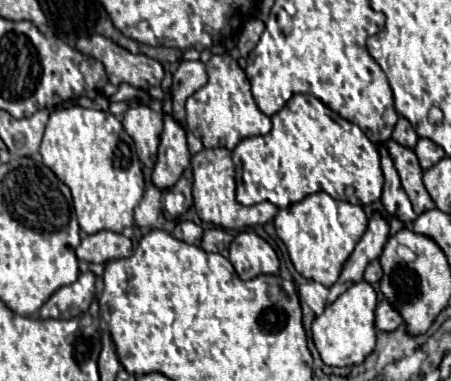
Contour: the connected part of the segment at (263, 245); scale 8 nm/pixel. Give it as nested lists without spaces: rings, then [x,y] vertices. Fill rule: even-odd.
[[[240,232],[232,240],[232,246],[230,246],[230,262],[232,262],[232,266],[236,268],[236,272],[238,272],[238,276],[242,280],[250,280],[250,278],[256,278],[260,274],[276,274],[278,268],[280,268],[278,256],[272,250],[272,246],[266,240],[262,240],[260,236],[256,236],[254,232]]]

